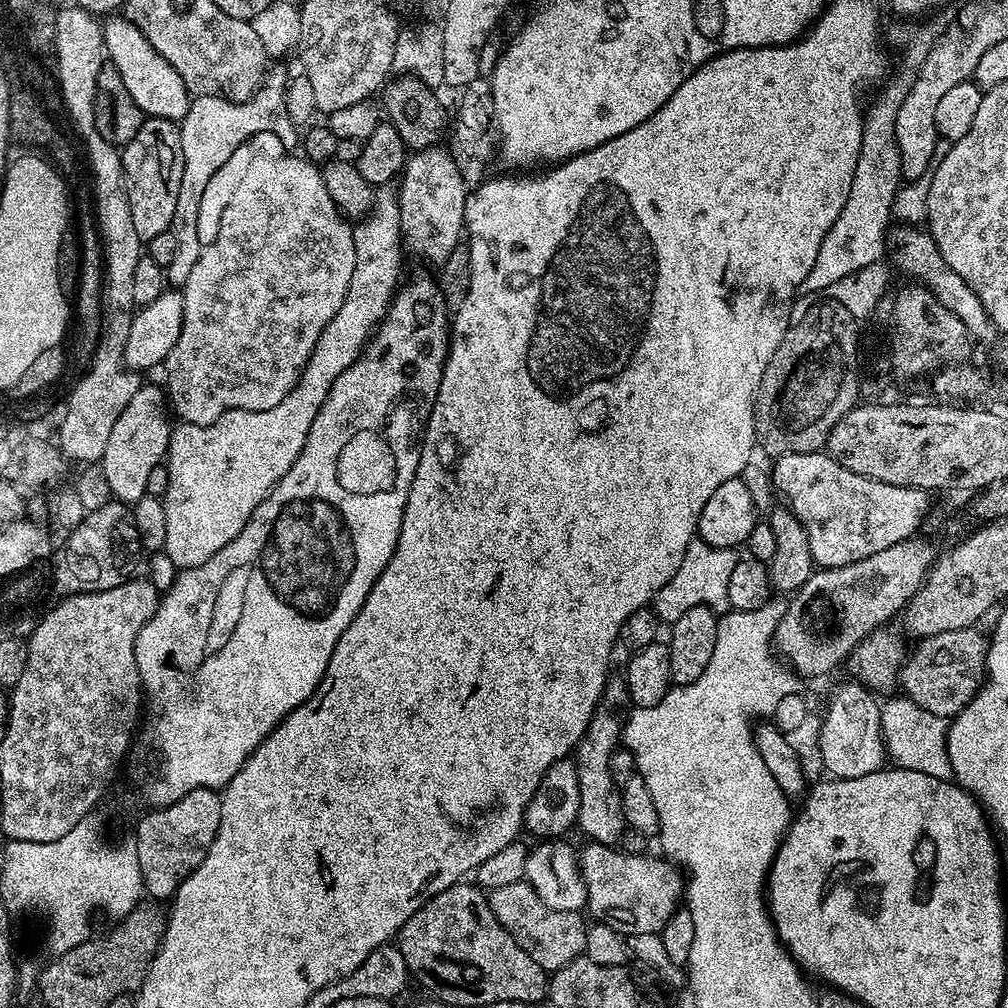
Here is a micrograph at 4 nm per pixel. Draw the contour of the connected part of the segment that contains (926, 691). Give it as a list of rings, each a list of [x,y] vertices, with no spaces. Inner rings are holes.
[[[979,627],[962,630],[946,630],[946,634],[934,634],[923,637],[916,649],[907,653],[904,665],[900,668],[898,688],[903,695],[912,700],[922,710],[930,710],[930,714],[945,718],[954,718],[980,691],[982,673],[985,671],[984,659],[988,656],[989,637],[980,633]]]

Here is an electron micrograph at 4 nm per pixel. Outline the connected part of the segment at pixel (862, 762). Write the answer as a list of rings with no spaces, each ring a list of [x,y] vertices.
[[[859,682],[844,684],[828,700],[828,709],[824,712],[824,721],[820,724],[820,760],[829,777],[837,780],[862,778],[862,774],[874,774],[886,764],[884,735],[880,721],[880,704],[877,697]]]

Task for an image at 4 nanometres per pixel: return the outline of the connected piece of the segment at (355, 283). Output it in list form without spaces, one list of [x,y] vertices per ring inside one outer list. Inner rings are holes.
[[[391,187],[375,189],[372,211],[360,217],[352,229],[352,237],[354,274],[350,277],[350,290],[342,298],[342,310],[322,330],[290,394],[265,412],[230,410],[213,424],[198,426],[180,422],[171,429],[166,455],[169,484],[162,497],[166,512],[163,551],[176,569],[202,566],[226,542],[238,538],[250,514],[254,514],[266,494],[294,466],[298,454],[302,454],[310,425],[318,418],[318,410],[322,410],[334,378],[342,370],[350,370],[388,313],[401,279],[400,263],[406,260],[400,239],[400,202]]]

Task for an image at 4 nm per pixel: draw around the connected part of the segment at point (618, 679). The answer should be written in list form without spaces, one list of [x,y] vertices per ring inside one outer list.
[[[609,675],[608,685],[600,695],[600,705],[592,714],[590,726],[586,726],[586,734],[574,749],[574,759],[578,770],[578,818],[579,831],[588,835],[589,841],[609,846],[619,845],[626,833],[624,811],[622,810],[621,789],[618,780],[612,777],[612,751],[621,743],[624,731],[625,712],[629,707],[628,682],[623,675]]]

